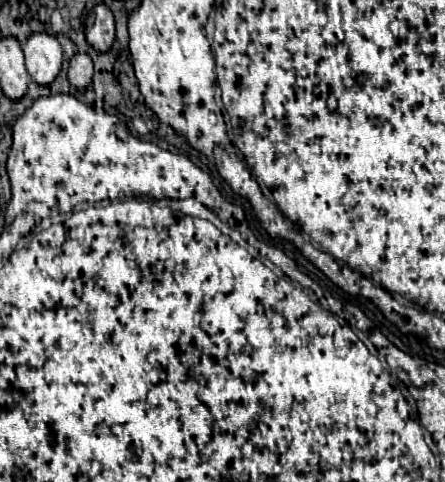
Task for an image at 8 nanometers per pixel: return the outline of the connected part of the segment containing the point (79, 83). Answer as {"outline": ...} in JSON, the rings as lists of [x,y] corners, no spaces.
{"outline":[[[76,53],[70,59],[68,67],[68,81],[76,89],[84,89],[92,81],[92,59],[88,53]]]}

